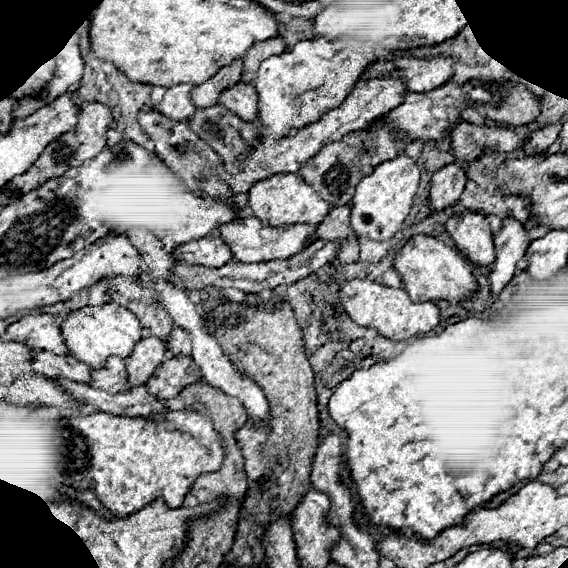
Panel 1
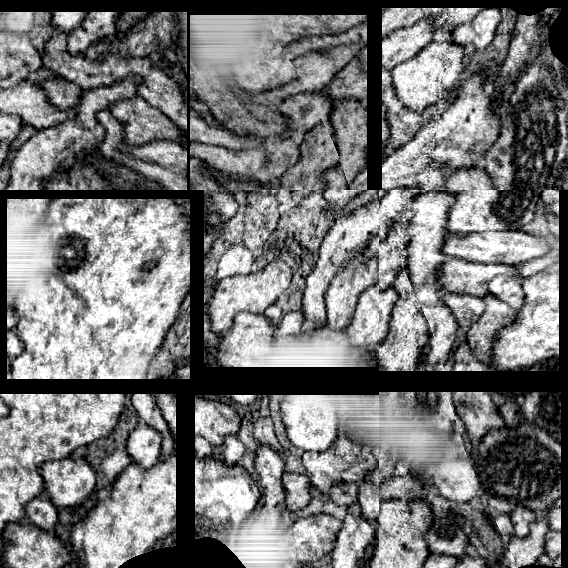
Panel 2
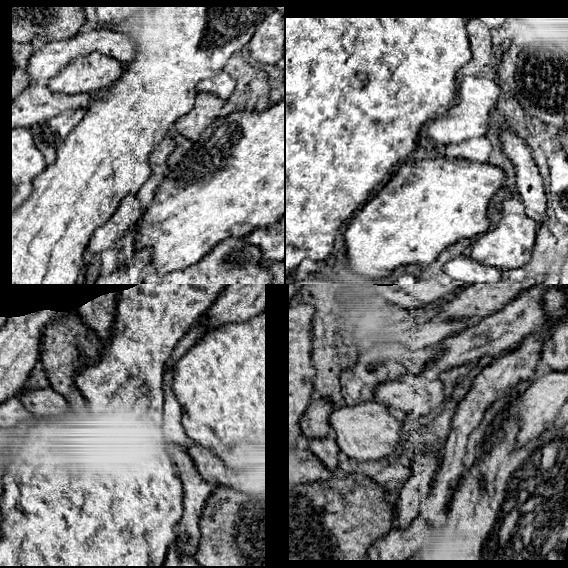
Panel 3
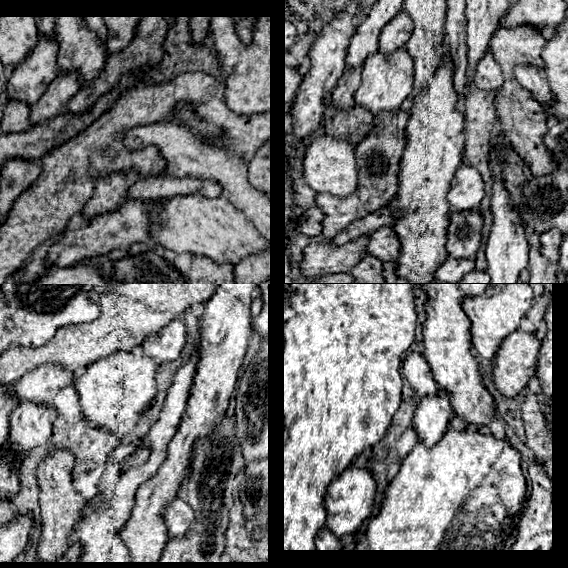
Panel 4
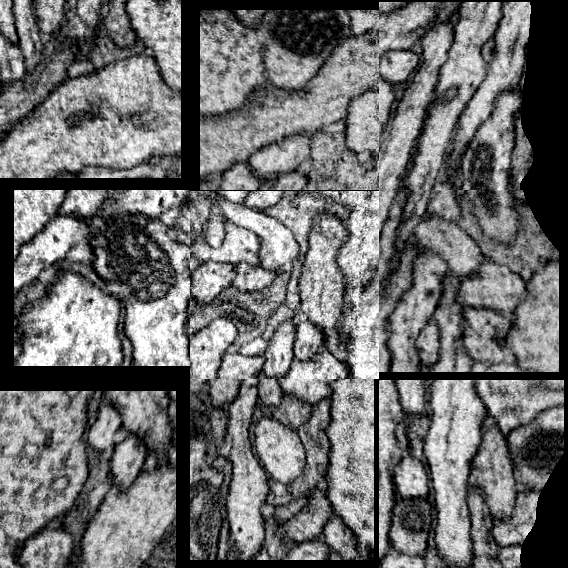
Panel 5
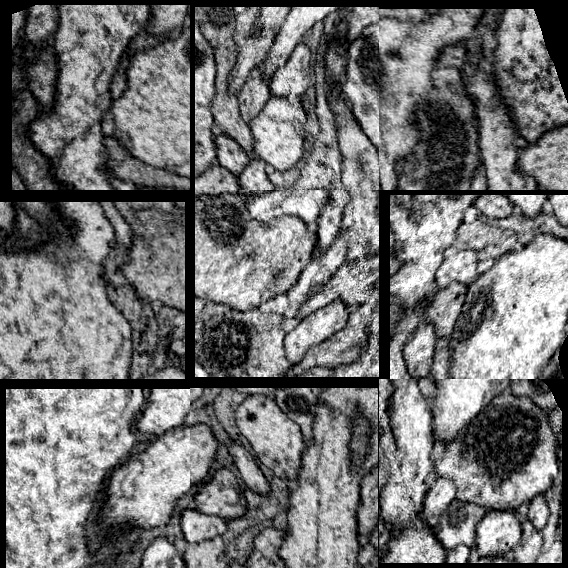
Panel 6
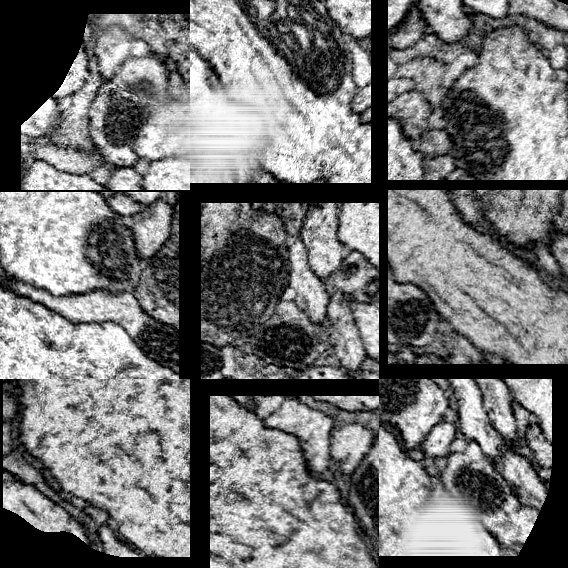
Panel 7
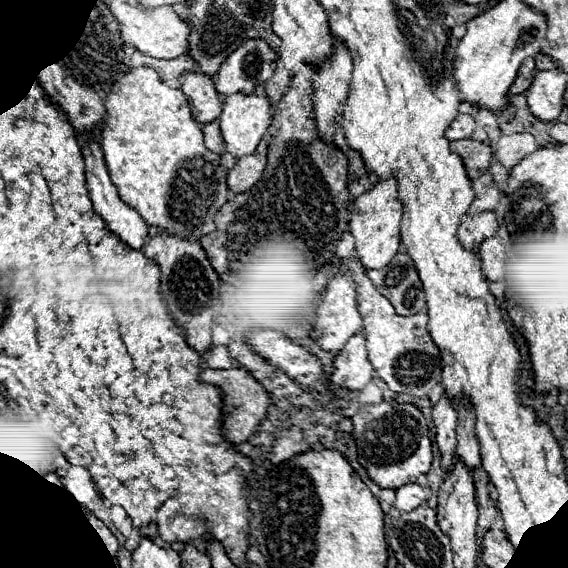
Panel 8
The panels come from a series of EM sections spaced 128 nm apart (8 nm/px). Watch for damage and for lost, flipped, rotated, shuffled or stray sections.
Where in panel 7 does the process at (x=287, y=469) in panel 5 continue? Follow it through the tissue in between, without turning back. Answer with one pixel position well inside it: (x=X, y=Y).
(x=397, y=312)

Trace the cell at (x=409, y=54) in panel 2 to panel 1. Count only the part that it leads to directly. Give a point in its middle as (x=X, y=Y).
(x=45, y=361)

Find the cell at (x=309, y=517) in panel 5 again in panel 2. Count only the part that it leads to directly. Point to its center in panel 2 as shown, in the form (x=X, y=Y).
(x=310, y=538)

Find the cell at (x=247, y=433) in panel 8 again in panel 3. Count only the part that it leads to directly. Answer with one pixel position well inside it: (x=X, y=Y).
(x=471, y=118)

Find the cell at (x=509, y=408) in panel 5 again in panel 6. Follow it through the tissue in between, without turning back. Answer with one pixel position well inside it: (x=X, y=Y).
(x=462, y=265)

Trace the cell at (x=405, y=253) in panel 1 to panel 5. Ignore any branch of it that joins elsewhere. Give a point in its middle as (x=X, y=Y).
(x=238, y=374)

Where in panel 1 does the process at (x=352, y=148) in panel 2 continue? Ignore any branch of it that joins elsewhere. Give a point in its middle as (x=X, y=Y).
(x=147, y=355)

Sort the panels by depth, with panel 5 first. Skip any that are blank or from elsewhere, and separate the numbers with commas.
5, 4, 2, 1, 6, 3, 7, 8

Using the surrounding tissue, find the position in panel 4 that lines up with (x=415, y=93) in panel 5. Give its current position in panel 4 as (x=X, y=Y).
(x=190, y=366)

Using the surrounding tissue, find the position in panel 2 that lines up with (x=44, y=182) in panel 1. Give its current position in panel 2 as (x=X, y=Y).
(x=566, y=152)

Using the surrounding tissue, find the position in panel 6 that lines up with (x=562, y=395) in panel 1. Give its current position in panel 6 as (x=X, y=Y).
(x=26, y=511)

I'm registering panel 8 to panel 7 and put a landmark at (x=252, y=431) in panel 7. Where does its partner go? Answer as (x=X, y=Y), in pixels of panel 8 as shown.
(x=203, y=377)

